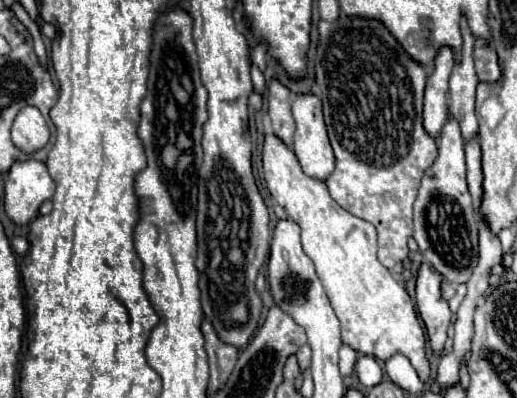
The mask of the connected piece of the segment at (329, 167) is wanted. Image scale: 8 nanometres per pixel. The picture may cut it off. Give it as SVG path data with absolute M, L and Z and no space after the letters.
M297 95L293 101L295 119L295 145L293 151L305 175L327 181L335 169L335 155L327 137L321 101L317 95Z

